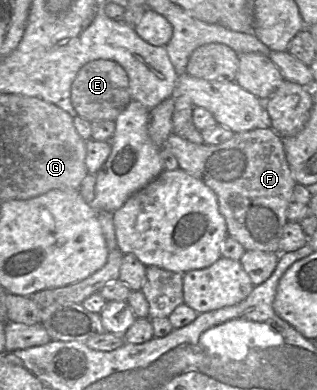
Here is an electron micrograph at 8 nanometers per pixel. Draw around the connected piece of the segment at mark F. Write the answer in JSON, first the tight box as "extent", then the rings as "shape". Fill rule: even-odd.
{"extent":[163,126,297,252],"shape":[[[268,126],[263,128],[256,128],[256,129],[245,131],[245,132],[234,133],[231,139],[217,145],[208,145],[204,143],[195,144],[177,135],[176,133],[171,133],[169,137],[167,138],[165,145],[163,147],[167,147],[170,149],[170,151],[173,153],[173,155],[177,159],[180,169],[183,169],[191,176],[202,181],[205,185],[207,185],[210,189],[212,189],[213,192],[216,194],[219,211],[226,221],[228,236],[238,241],[245,248],[246,251],[258,250],[258,251],[265,251],[265,252],[278,252],[279,241],[282,236],[282,231],[283,231],[284,225],[288,222],[287,220],[288,203],[292,196],[293,189],[295,185],[297,184],[297,182],[295,181],[293,177],[293,174],[291,173],[289,164],[287,162],[286,153],[285,153],[282,140],[283,138],[276,131],[274,131],[270,126]]]}

